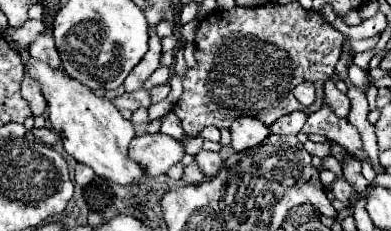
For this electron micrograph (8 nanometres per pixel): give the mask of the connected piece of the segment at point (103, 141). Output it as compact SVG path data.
M29 59L27 71L33 79L39 81L41 91L49 103L51 125L61 135L65 151L73 159L89 165L99 177L103 175L105 179L117 185L131 187L135 179L145 177L145 169L141 169L141 165L137 165L137 161L133 161L127 155L129 143L137 137L135 127L129 119L121 115L121 111L109 99L97 97L91 89L81 85L79 81L73 81L65 73L51 69L49 65L43 65L41 61Z

